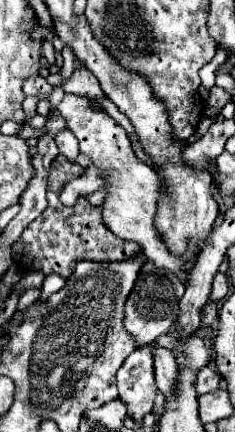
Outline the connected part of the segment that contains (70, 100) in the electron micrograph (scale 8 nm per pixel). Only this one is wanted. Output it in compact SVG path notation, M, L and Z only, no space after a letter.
M64 95L62 103L58 105L58 111L66 119L66 127L78 137L80 153L88 155L92 159L92 163L102 171L104 187L108 189L108 195L102 203L104 225L120 239L136 241L142 247L144 257L148 261L152 261L156 267L164 267L164 269L180 275L184 271L184 265L190 259L194 259L194 251L190 249L184 257L170 255L166 251L166 245L162 243L158 231L154 229L156 201L158 201L160 187L162 187L162 181L156 175L156 171L150 165L146 165L142 159L136 157L126 131L104 109L96 109L96 111L90 109L88 97Z

